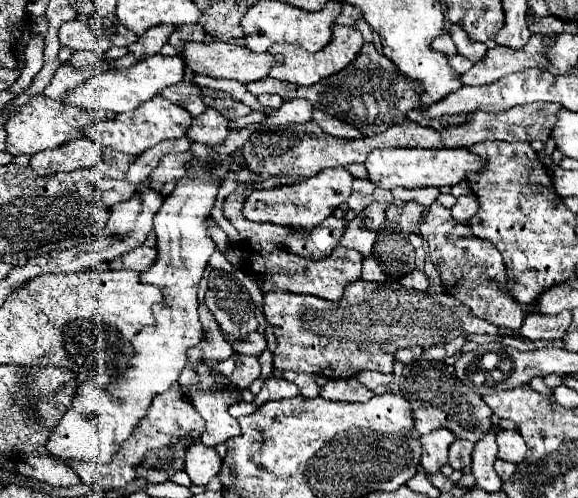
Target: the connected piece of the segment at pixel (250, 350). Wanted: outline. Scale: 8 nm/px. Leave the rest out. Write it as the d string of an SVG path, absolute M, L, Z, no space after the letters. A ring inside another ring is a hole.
M252 331L246 339L246 343L238 343L238 347L234 347L236 353L244 353L244 355L254 355L260 357L262 351L266 349L266 337L258 331Z

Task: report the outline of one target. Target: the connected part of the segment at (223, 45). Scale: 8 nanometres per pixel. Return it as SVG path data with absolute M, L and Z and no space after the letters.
M228 41L186 43L182 57L194 73L216 77L216 79L236 79L240 83L252 83L252 81L268 77L270 67L280 61L280 57L274 57L270 53L254 53L244 45L236 45L236 43L228 43Z

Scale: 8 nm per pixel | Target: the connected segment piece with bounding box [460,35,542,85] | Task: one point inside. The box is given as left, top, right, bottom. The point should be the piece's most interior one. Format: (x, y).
(500, 61)

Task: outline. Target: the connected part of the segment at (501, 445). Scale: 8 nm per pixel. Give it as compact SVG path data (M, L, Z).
M500 429L496 433L496 443L498 443L498 459L520 463L526 455L526 443L518 431Z

